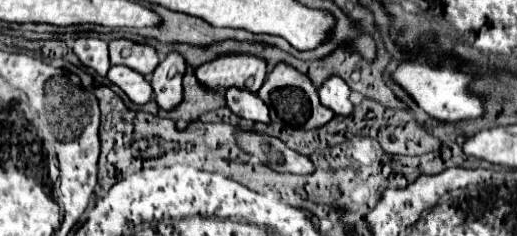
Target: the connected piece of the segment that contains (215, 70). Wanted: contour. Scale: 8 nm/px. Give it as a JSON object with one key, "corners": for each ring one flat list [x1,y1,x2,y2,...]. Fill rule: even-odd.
{"corners":[[227,53,203,63,195,73,199,83,211,89,223,85,257,93,267,75,267,61,251,53]]}

